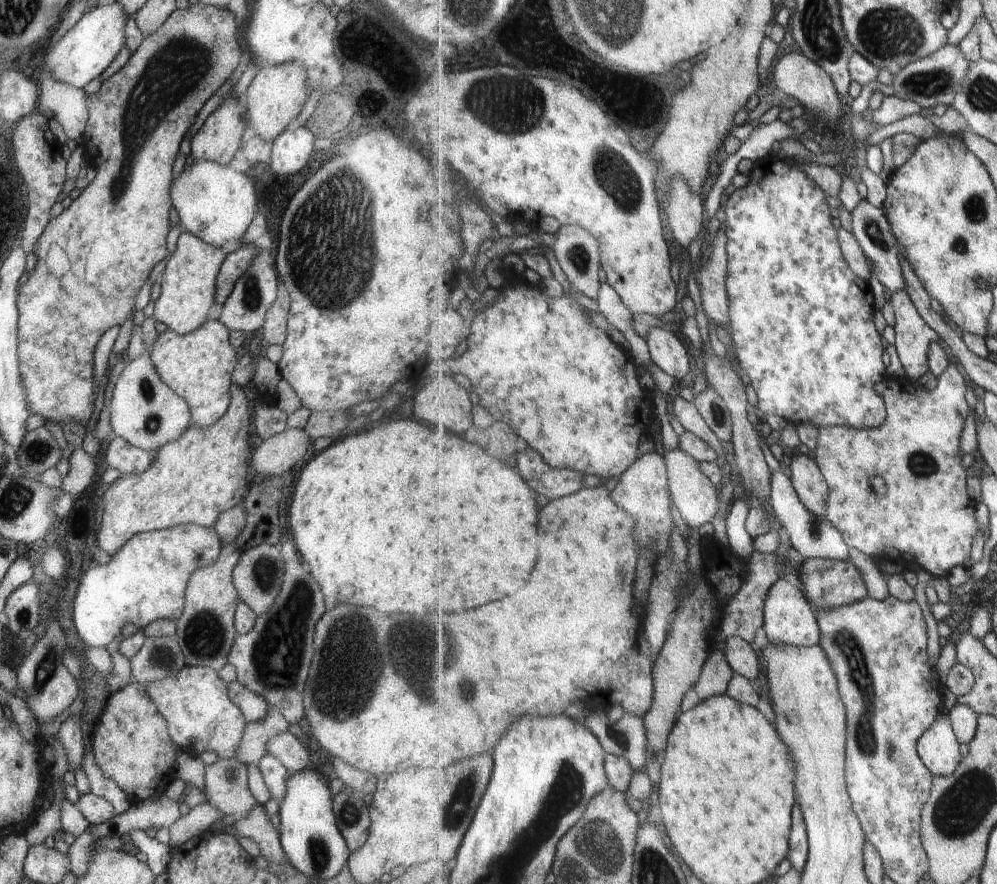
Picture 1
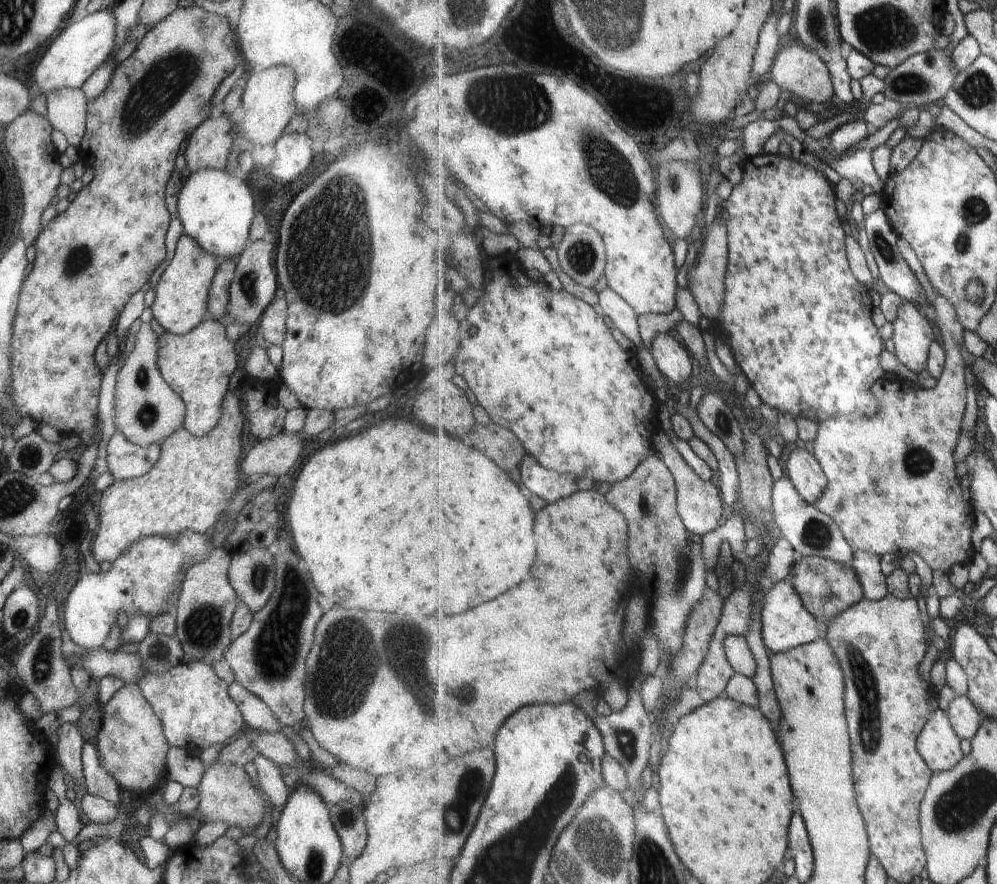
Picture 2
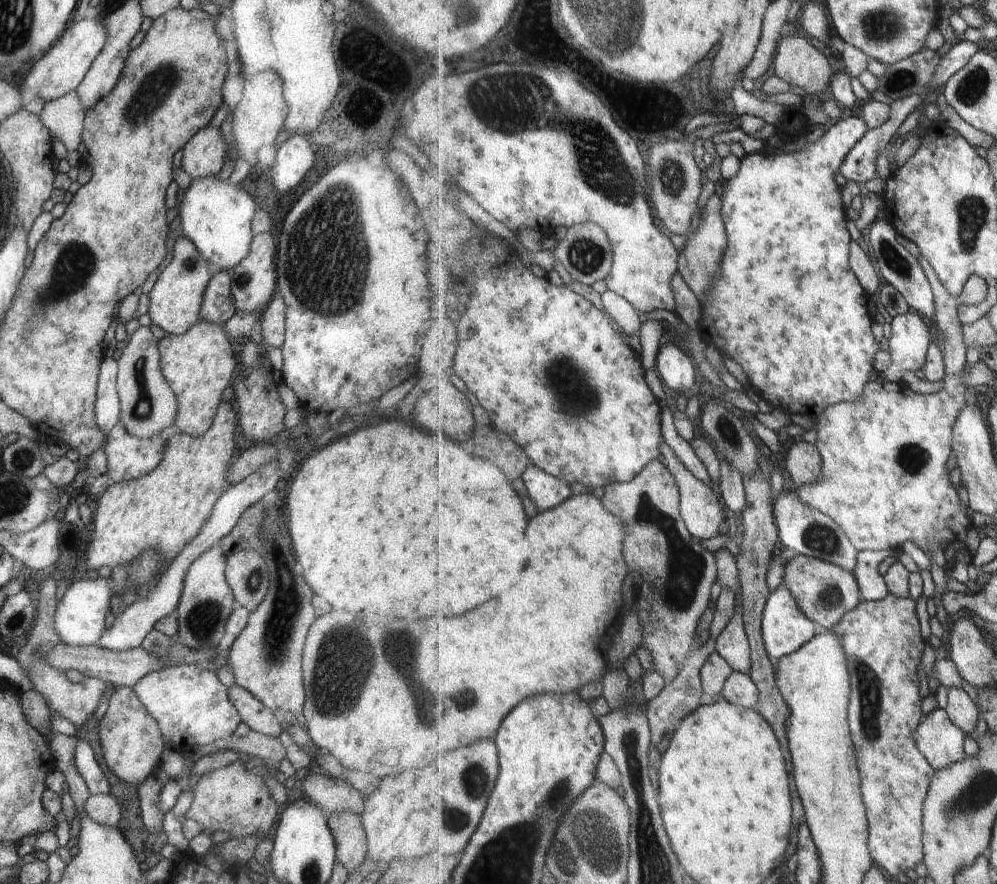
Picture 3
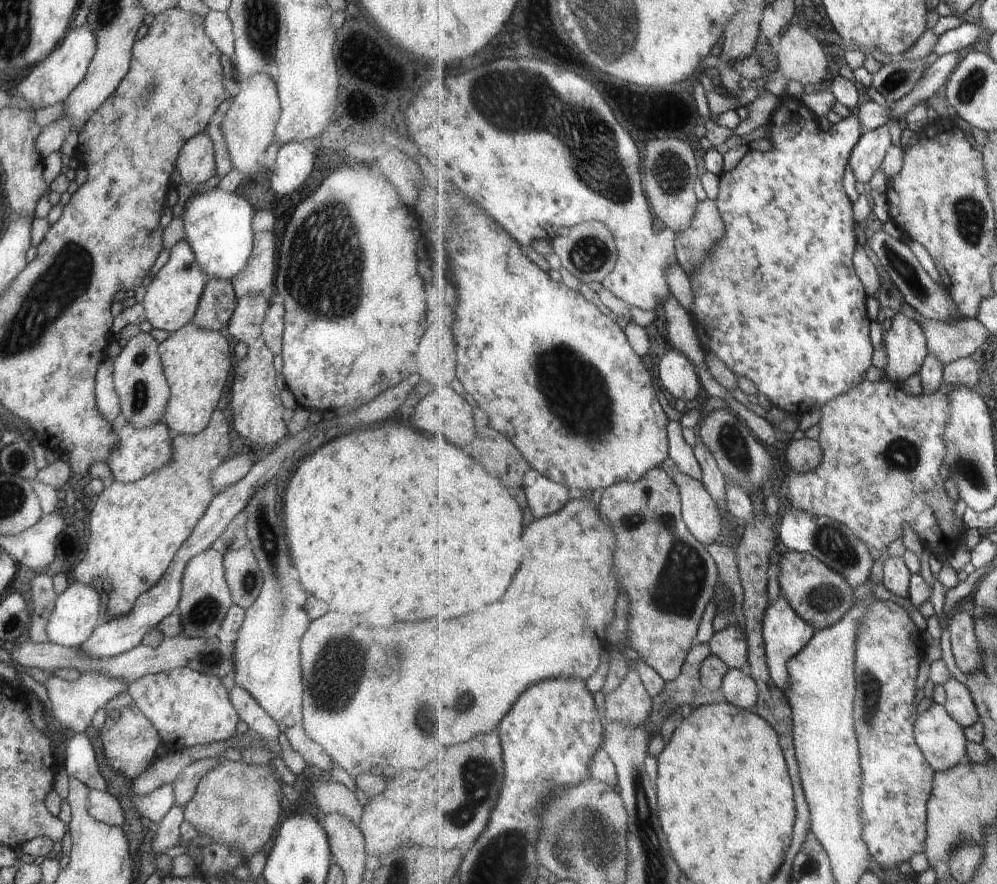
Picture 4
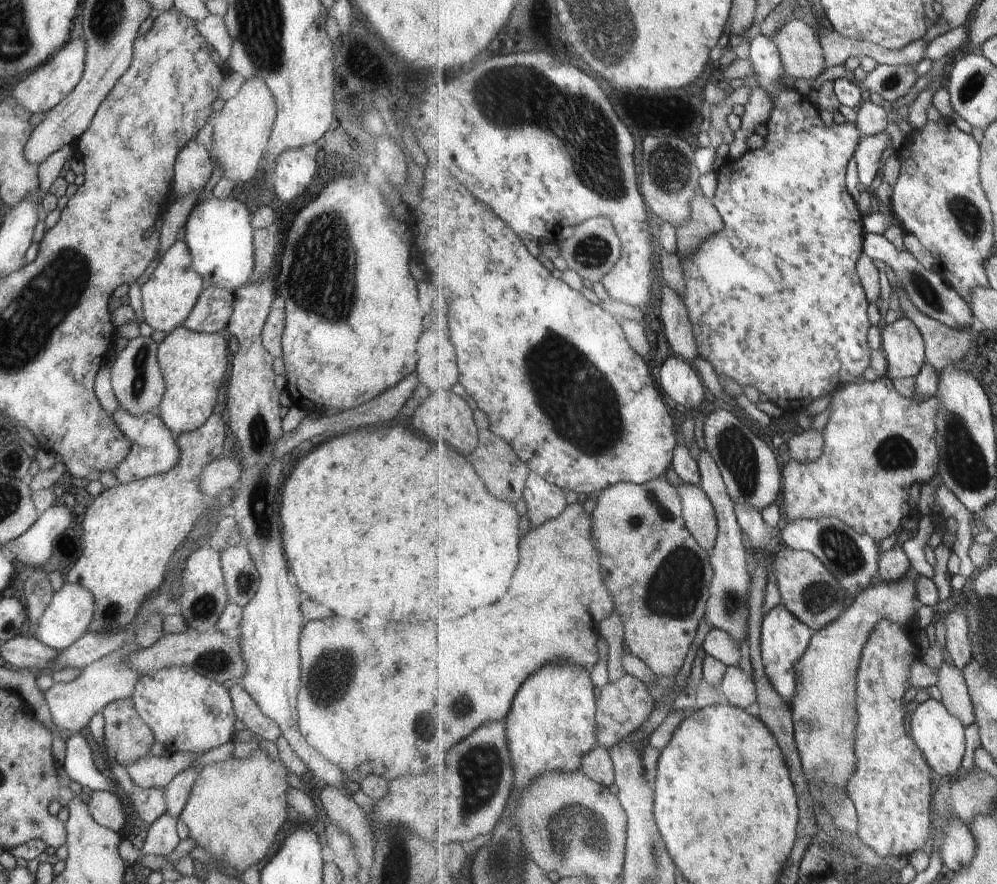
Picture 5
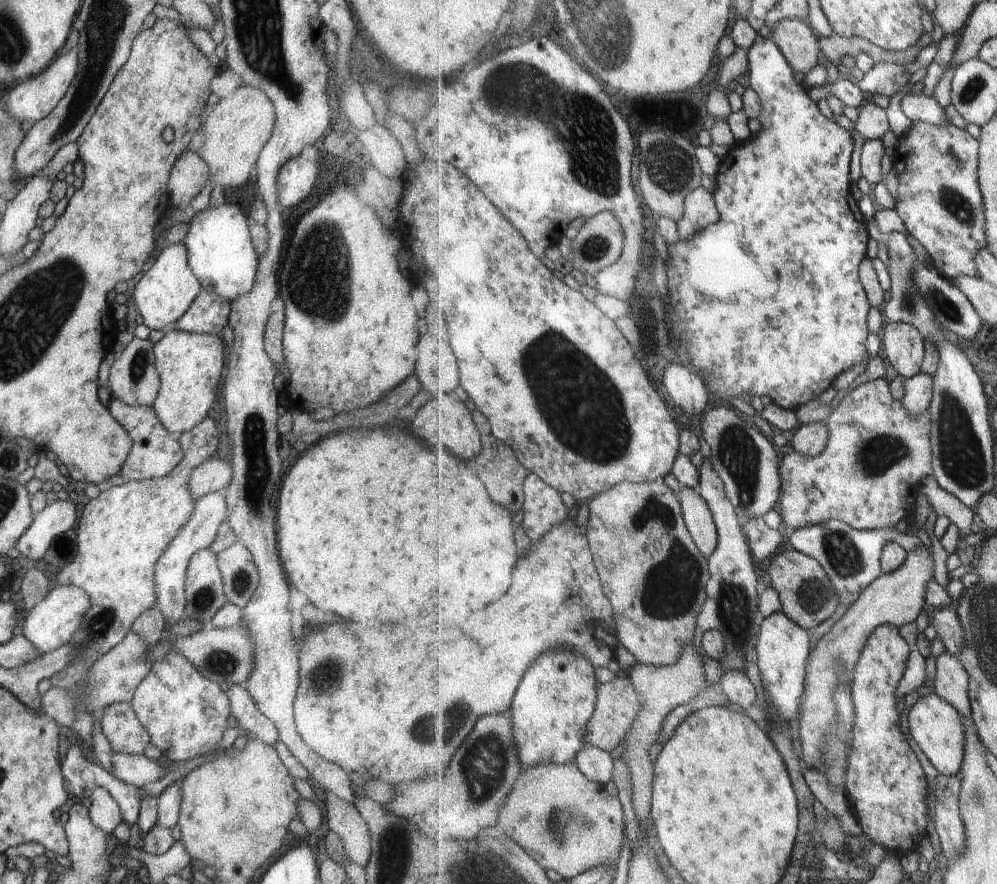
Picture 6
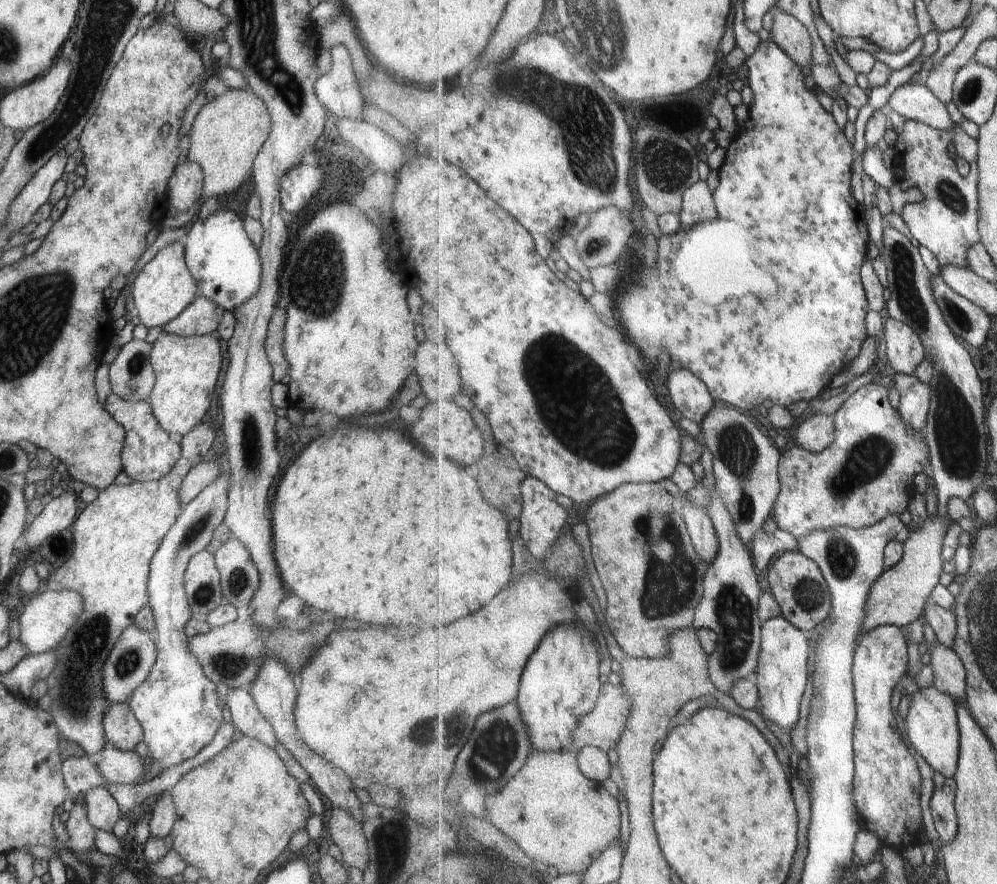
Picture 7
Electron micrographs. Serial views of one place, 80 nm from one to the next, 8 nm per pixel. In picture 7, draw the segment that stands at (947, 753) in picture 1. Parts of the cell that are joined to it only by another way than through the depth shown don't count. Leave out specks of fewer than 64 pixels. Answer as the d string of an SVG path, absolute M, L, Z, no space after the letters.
M937 686L921 688L909 696L908 715L906 718L910 744L924 757L924 760L937 772L946 777L955 778L960 762L960 726L958 723L956 701L941 692Z

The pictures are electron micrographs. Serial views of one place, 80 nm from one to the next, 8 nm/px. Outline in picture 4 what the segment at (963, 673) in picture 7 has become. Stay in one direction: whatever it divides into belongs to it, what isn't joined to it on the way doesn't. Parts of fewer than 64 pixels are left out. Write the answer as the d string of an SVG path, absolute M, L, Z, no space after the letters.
M953 676L943 685L946 693L944 708L964 728L980 722L980 715L973 701L972 694L965 684L958 682Z

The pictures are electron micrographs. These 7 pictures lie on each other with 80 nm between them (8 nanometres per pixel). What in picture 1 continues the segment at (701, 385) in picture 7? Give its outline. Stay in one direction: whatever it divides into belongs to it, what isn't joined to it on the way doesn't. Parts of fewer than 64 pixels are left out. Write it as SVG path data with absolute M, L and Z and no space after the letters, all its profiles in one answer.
M651 327L648 347L653 362L665 373L675 379L685 378L691 370L691 356L681 344L676 332L665 327Z

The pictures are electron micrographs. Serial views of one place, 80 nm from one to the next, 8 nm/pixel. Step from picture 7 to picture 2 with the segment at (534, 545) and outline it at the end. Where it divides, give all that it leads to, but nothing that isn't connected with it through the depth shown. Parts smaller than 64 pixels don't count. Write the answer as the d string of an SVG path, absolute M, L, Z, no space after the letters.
M529 452L524 456L519 468L520 480L524 486L549 504L559 502L561 498L567 498L579 491L575 476L562 475L544 467Z

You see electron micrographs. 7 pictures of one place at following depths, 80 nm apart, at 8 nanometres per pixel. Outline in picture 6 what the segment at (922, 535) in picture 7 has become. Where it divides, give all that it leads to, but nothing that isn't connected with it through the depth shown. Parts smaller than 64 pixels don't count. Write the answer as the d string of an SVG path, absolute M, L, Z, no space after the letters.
M928 542L919 544L915 550L907 551L907 560L895 572L883 574L861 594L857 604L845 613L830 629L815 642L815 648L809 656L808 681L805 682L805 694L799 710L799 734L802 741L802 754L805 765L823 770L821 762L821 744L825 742L825 734L833 726L837 718L837 708L833 700L833 690L837 688L837 675L833 670L837 666L837 656L845 658L849 671L855 670L859 658L875 631L881 626L892 625L899 630L903 626L915 623L921 611L928 610L925 599L929 592L929 582L933 582L933 558Z

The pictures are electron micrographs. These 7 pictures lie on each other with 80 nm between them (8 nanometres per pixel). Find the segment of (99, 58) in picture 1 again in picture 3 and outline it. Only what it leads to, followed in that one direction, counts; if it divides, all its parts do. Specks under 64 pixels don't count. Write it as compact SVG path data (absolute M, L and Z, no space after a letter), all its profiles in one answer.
M88 13L87 17L79 22L70 22L57 42L36 59L21 89L27 94L27 97L39 97L45 102L60 97L67 91L76 90L77 85L89 70L93 58L101 52L103 42L105 42L105 26L101 18L97 18L94 13Z

